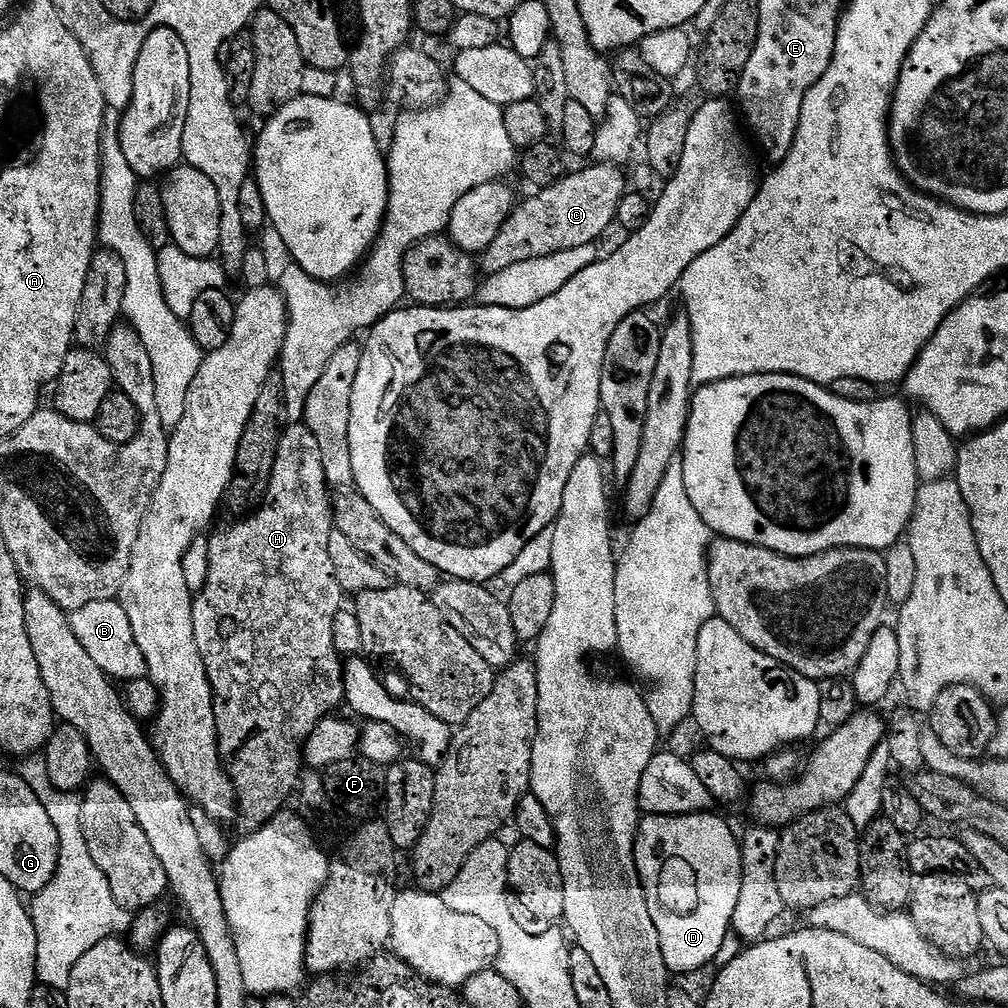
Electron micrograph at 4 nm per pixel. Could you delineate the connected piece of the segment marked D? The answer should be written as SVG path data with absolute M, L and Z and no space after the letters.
M711 811L691 812L685 816L649 816L641 819L636 830L636 869L646 894L646 902L650 906L650 918L654 922L654 930L658 930L658 942L662 946L662 958L666 962L669 973L697 972L699 973L718 954L726 934L732 931L734 906L738 906L738 894L742 890L742 858L740 857L740 840L732 833L732 828L720 816L711 816Z

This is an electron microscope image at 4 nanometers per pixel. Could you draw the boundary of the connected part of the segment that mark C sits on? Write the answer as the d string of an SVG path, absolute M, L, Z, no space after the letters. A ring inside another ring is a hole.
M596 162L591 165L578 172L571 171L558 183L539 189L525 201L523 199L487 250L481 253L479 273L490 277L518 262L597 243L598 238L616 222L616 211L626 193L626 174L624 178L625 169L613 164Z

